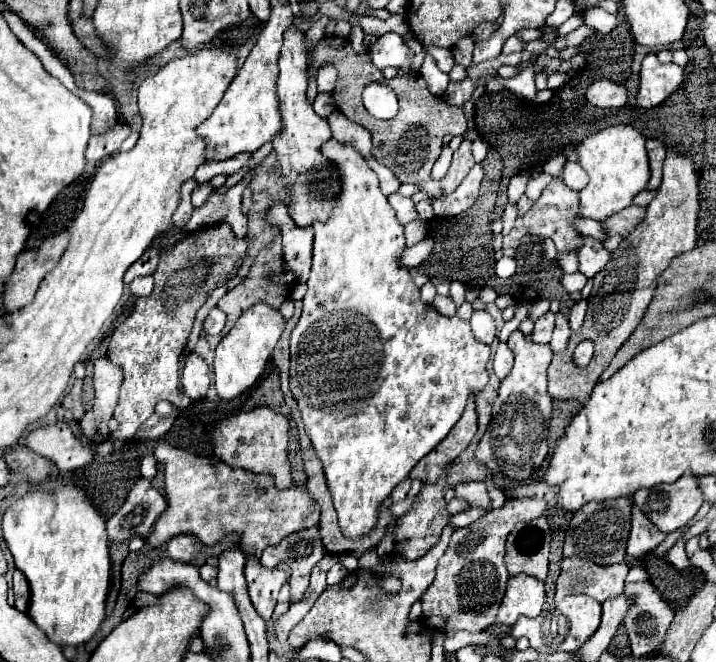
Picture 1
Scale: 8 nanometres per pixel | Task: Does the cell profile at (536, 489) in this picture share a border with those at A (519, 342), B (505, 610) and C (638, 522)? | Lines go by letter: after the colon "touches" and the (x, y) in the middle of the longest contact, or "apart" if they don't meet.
A: touches (522, 483)
B: apart
C: apart

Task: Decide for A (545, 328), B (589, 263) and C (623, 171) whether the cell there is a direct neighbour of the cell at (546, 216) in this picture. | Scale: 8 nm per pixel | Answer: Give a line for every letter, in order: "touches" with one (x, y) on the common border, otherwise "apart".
A: apart
B: touches (579, 244)
C: touches (578, 204)

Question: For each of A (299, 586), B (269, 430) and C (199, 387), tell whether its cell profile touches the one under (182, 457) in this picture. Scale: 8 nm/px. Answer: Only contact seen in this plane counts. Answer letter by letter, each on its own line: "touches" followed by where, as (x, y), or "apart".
A: touches (288, 535)
B: touches (252, 472)
C: apart

